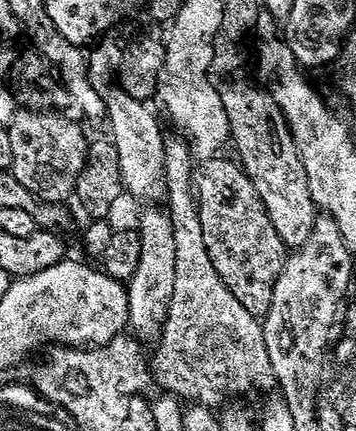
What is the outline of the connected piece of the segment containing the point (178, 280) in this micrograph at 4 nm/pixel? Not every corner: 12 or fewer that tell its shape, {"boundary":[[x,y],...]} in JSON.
{"boundary":[[162,147],[176,273],[165,392],[215,407],[271,388],[259,318],[208,259],[192,149]]}

